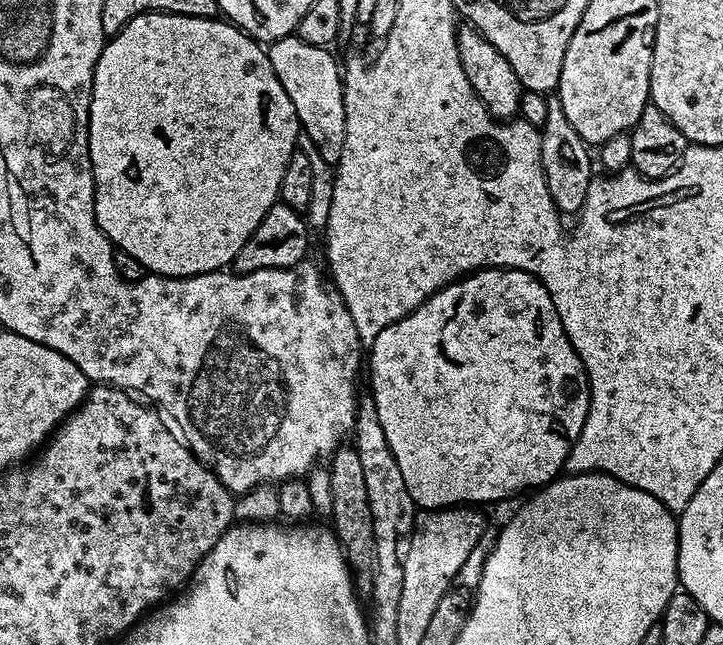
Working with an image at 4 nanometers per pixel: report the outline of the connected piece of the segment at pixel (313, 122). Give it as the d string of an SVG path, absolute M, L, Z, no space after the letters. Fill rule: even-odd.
M293 34L273 41L267 49L275 74L294 105L301 131L312 142L321 160L335 166L345 148L346 118L342 68L328 48L316 47Z

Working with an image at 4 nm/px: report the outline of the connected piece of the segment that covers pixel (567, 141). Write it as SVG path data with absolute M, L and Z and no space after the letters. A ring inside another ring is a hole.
M559 98L548 100L545 122L540 128L540 161L544 167L544 177L550 198L554 202L556 211L561 214L567 212L579 213L586 202L586 194L590 190L594 179L592 173L592 156L589 145L570 126L566 114L562 110Z

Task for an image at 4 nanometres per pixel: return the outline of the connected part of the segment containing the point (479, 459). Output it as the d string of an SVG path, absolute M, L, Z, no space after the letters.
M481 268L435 292L430 299L419 304L410 315L386 326L370 345L372 352L372 391L378 420L385 431L393 458L405 478L405 486L415 503L428 510L445 506L458 506L463 502L495 502L504 496L520 494L523 488L539 489L557 479L567 465L568 455L582 434L582 426L588 417L592 393L584 360L574 350L570 338L560 320L551 294L536 276L517 268Z

